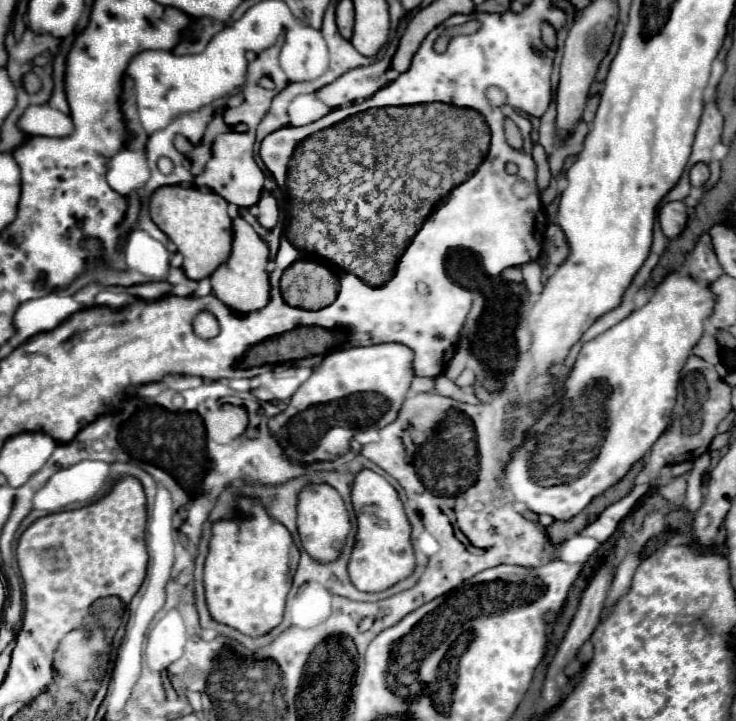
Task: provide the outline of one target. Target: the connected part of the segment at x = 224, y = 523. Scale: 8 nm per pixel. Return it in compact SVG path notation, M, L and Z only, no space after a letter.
M239 497L237 503L245 511L239 511L233 519L219 519L211 527L209 555L203 571L205 595L215 621L257 637L269 633L283 619L285 597L299 563L299 549L285 525L273 521L259 499Z

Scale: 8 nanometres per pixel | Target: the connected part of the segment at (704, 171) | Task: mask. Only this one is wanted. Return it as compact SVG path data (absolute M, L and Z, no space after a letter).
M707 163L693 165L689 177L691 177L691 185L693 187L703 187L703 183L709 179L709 167L707 167Z

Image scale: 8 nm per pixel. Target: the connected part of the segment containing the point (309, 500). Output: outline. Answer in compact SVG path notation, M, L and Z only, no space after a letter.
M313 483L303 487L299 491L299 501L297 501L297 527L299 527L301 543L313 559L321 563L329 563L337 559L351 529L345 503L337 493L337 489L333 489L327 483L319 483L319 485Z

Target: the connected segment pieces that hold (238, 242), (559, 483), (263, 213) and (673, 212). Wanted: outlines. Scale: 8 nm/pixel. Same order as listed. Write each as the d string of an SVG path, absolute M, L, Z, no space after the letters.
M233 219L233 251L231 257L209 277L213 285L213 295L229 305L229 309L237 313L251 313L263 309L269 303L269 247L267 243L253 231L253 227L241 219Z
M671 273L657 287L657 293L647 305L633 311L629 317L597 335L593 341L587 341L569 379L565 381L567 391L563 399L553 405L555 413L547 415L545 411L541 421L529 429L521 449L513 451L511 455L503 483L515 495L515 499L523 501L535 513L545 513L553 519L567 521L581 513L597 495L619 483L667 429L677 397L679 373L691 349L701 339L703 321L709 317L709 313L713 313L713 305L715 297L707 285L701 285L691 277Z
M263 191L263 195L261 195L261 199L259 199L255 211L257 211L259 223L261 223L265 229L273 229L273 227L277 225L279 207L277 207L277 199L275 199L271 193Z
M671 201L665 203L659 211L659 223L663 233L669 239L675 239L681 235L681 231L687 225L687 211L685 211L685 203L683 201Z

